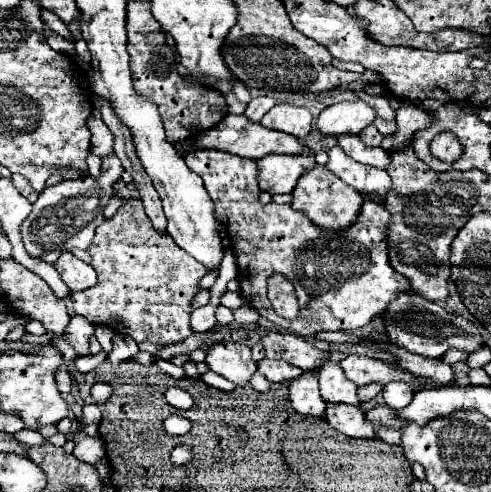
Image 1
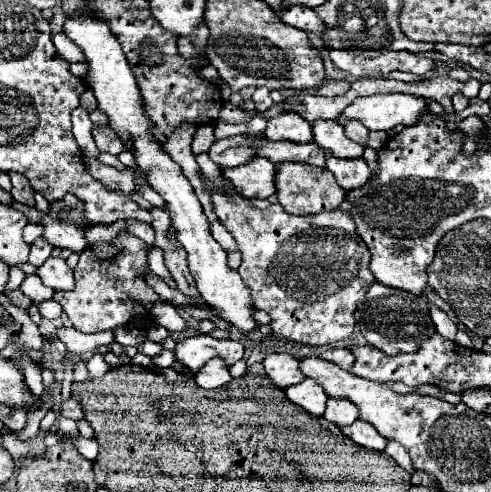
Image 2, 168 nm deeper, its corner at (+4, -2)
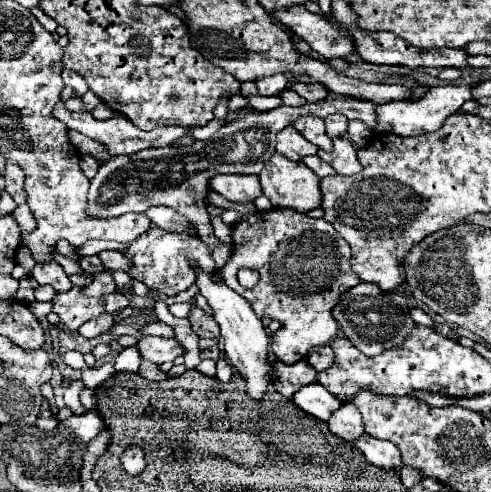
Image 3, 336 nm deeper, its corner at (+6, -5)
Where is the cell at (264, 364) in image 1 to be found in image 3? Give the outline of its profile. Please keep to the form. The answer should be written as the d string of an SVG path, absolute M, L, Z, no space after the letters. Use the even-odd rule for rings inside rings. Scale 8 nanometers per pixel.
M299 360L295 364L283 364L283 362L273 362L275 368L275 390L285 396L291 398L301 386L305 384L313 384L317 372L313 370L313 366L307 364L307 360Z

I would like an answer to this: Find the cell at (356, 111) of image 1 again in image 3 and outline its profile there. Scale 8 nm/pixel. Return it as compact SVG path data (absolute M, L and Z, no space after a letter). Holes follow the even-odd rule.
M445 84L445 86L435 86L429 92L425 92L423 98L413 100L413 102L389 102L383 106L377 106L377 132L393 132L401 136L417 136L417 134L427 134L445 124L445 118L455 114L463 102L473 100L469 84Z

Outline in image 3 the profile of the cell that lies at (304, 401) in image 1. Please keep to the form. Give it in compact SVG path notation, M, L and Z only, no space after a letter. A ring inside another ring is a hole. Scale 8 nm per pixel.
M319 382L315 384L307 384L301 390L295 392L293 402L307 414L311 414L317 420L327 422L331 418L331 414L341 406L341 402L337 398L333 398L333 394L329 394L325 388L319 386Z

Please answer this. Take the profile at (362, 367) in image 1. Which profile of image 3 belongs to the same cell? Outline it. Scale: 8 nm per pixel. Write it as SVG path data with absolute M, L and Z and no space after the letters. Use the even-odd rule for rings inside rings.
M319 346L317 350L313 350L313 352L309 352L307 354L307 358L305 358L317 372L323 372L325 368L329 368L331 366L331 362L333 362L333 350L331 350L331 346Z

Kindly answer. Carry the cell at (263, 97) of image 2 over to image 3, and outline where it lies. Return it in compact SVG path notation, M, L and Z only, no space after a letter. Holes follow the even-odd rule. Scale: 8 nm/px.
M273 74L269 78L259 78L257 82L257 90L261 96L273 96L283 92L283 88L287 86L287 76L285 74Z

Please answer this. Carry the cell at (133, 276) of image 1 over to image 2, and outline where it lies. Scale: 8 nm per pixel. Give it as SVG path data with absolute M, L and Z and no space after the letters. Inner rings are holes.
M121 231L113 241L89 245L79 255L79 263L75 267L77 287L71 293L55 291L53 295L75 329L83 333L95 333L103 329L115 331L133 323L137 317L147 317L147 323L153 323L153 305L163 299L143 277L143 273L149 271L149 249L151 245L147 245L143 239L131 235L129 231Z

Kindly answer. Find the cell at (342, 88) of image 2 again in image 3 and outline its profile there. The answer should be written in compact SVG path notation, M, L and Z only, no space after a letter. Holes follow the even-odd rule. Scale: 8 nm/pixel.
M293 82L287 86L289 90L303 96L307 102L321 102L327 98L327 88L323 84L307 84L307 82Z

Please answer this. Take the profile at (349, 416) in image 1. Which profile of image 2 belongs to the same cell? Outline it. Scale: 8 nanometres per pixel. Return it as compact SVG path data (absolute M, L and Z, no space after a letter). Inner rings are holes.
M357 419L351 427L341 427L341 433L361 447L375 449L375 451L385 449L385 437L379 435L379 431L371 427L371 423L363 423L363 419Z

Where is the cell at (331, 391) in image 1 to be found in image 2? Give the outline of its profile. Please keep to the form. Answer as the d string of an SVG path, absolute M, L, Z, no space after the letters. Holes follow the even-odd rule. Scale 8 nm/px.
M329 397L327 399L327 409L323 415L327 421L343 427L343 425L351 425L357 419L357 407L355 403L347 403L347 399L335 399Z

